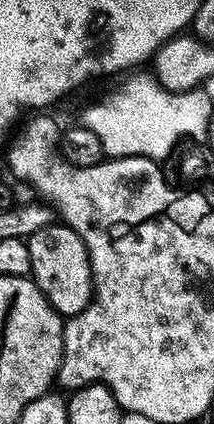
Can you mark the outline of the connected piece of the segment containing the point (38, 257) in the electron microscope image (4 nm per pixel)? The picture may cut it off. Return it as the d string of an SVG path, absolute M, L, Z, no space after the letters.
M55 224L40 228L28 239L28 256L32 256L32 268L30 277L44 292L48 304L63 319L75 318L80 312L84 312L94 299L94 276L90 253L80 240L80 236L70 226Z

